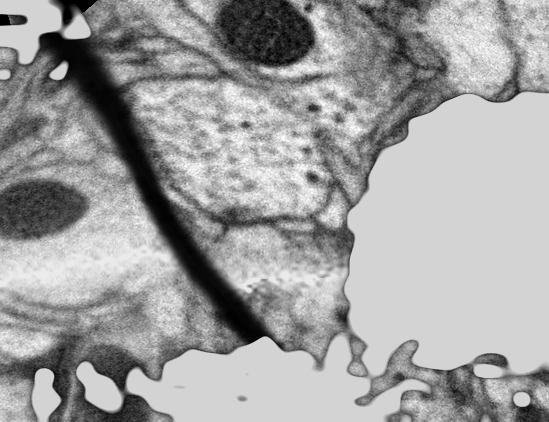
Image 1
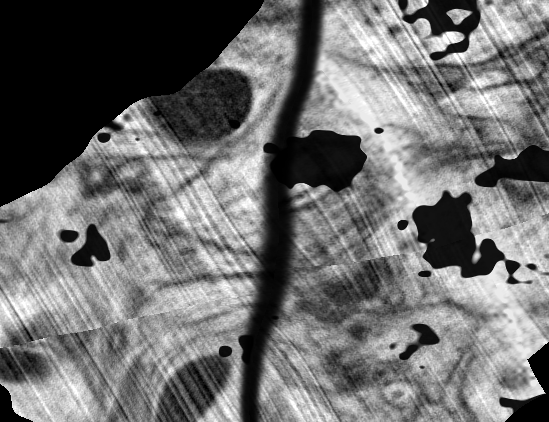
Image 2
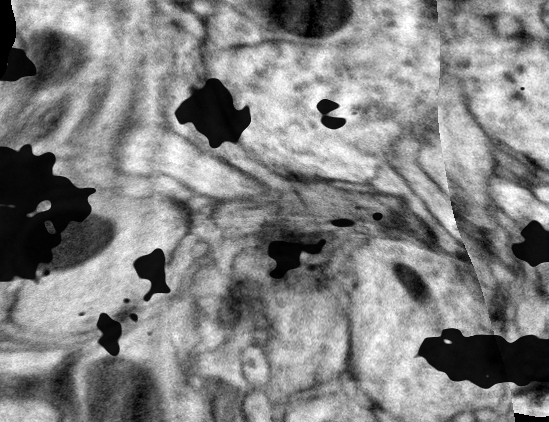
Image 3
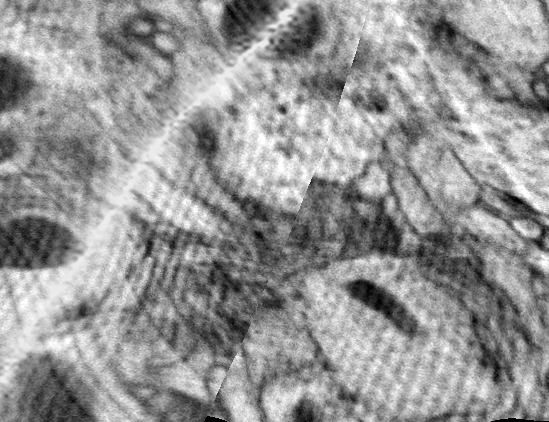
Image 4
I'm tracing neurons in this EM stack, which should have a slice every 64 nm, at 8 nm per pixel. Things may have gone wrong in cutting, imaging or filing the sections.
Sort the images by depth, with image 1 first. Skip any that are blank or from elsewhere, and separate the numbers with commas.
1, 2, 3, 4

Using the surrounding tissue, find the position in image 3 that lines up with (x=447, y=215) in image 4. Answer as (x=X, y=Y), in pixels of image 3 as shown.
(x=465, y=181)

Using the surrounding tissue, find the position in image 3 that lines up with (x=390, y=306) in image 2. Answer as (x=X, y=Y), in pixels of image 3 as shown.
(x=320, y=272)

